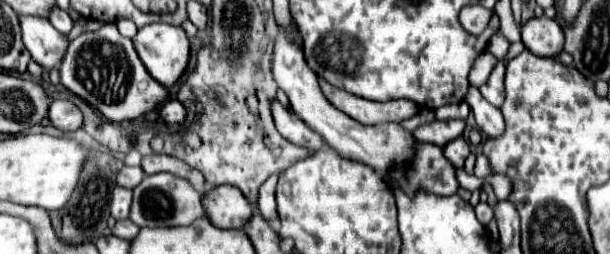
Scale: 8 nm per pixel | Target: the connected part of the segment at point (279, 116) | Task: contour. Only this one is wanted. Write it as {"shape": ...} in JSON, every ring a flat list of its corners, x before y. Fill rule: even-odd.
{"shape":[[277,99,271,105,273,111,273,119,277,125,277,131,291,143,305,147,309,151,317,151,325,145,323,137,319,133,315,133,313,129,309,129,291,109,285,109]]}

